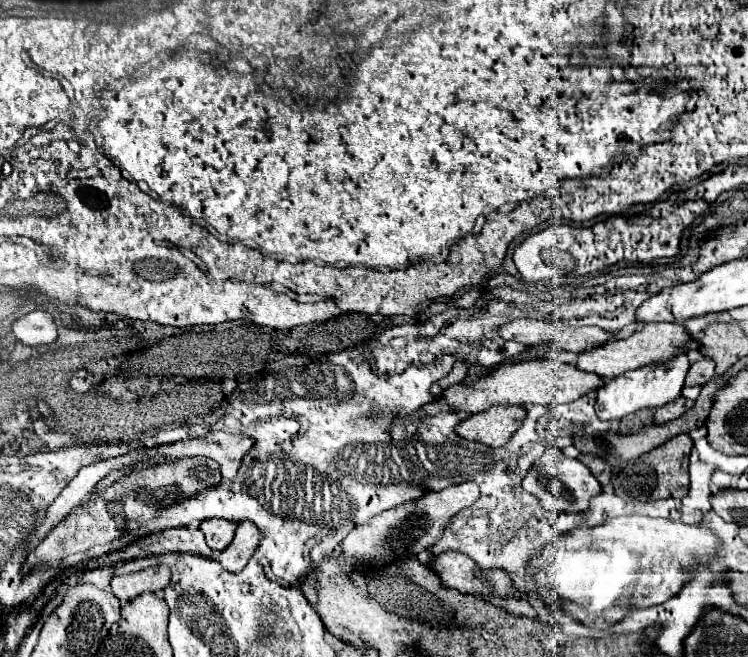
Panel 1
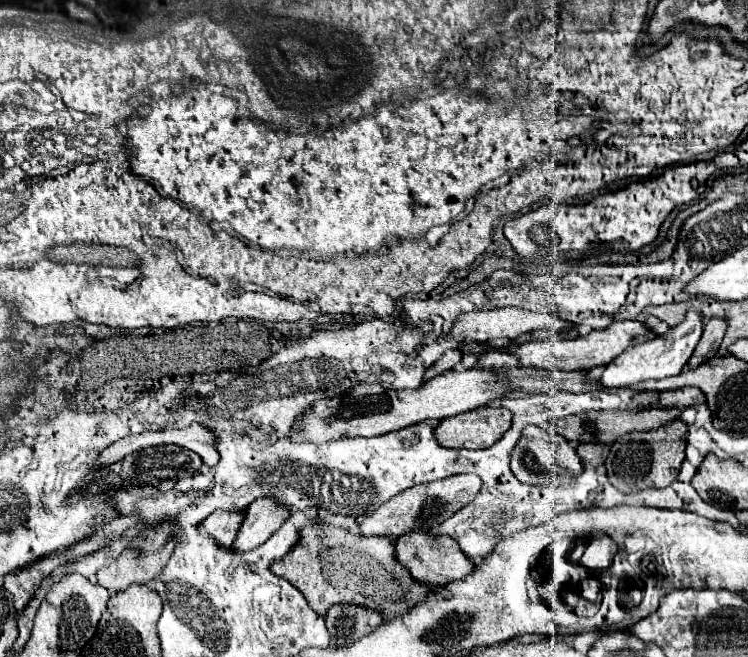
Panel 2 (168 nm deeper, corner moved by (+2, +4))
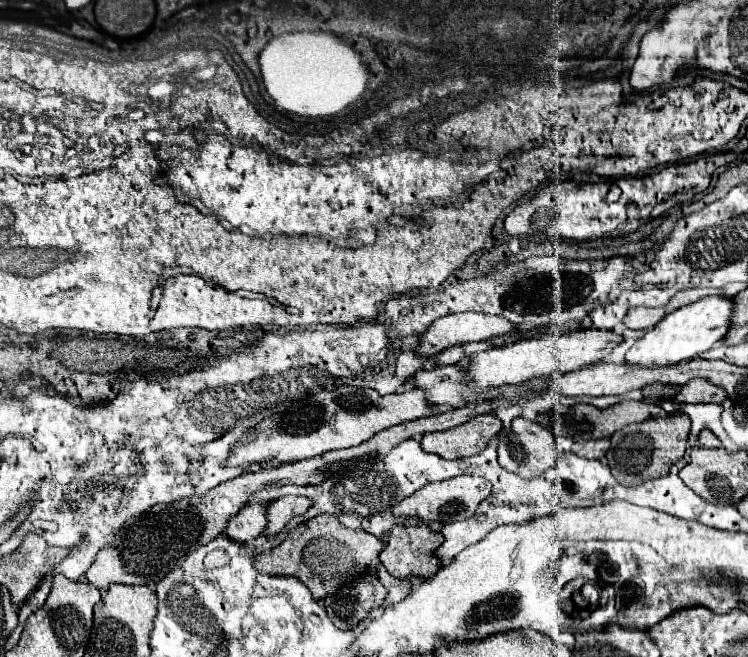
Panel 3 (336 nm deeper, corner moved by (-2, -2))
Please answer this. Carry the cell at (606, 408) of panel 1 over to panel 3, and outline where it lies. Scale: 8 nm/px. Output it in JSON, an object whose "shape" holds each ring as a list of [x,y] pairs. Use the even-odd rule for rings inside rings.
{"shape":[[[706,297],[692,305],[676,309],[628,349],[626,365],[658,369],[658,367],[672,367],[672,365],[688,363],[690,359],[696,359],[698,355],[708,351],[716,341],[724,337],[730,323],[730,309],[732,309],[730,297]]]}

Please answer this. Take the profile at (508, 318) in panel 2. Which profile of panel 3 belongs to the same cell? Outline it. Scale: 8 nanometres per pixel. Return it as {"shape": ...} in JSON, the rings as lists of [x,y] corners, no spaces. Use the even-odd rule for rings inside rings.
{"shape":[[[454,313],[436,319],[422,337],[416,353],[434,357],[452,345],[464,345],[472,341],[484,341],[516,331],[516,325],[506,317],[486,313]]]}

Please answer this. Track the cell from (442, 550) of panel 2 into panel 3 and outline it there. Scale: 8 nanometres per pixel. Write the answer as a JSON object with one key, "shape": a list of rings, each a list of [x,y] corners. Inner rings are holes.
{"shape":[[[412,523],[412,525],[396,525],[392,527],[390,531],[390,537],[388,537],[388,543],[386,543],[386,549],[382,551],[380,555],[380,561],[382,565],[386,567],[386,571],[390,575],[394,575],[396,579],[408,579],[408,577],[418,577],[418,579],[432,579],[442,563],[440,559],[436,557],[436,549],[440,543],[440,533],[434,533],[428,525],[424,523]]]}

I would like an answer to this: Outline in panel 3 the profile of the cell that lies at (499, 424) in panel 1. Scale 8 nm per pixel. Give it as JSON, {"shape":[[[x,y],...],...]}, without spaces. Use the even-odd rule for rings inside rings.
{"shape":[[[486,413],[472,417],[470,421],[454,429],[426,433],[422,437],[422,449],[426,449],[428,453],[436,453],[444,459],[462,459],[484,451],[490,439],[500,435],[502,429],[502,421],[496,415]]]}

